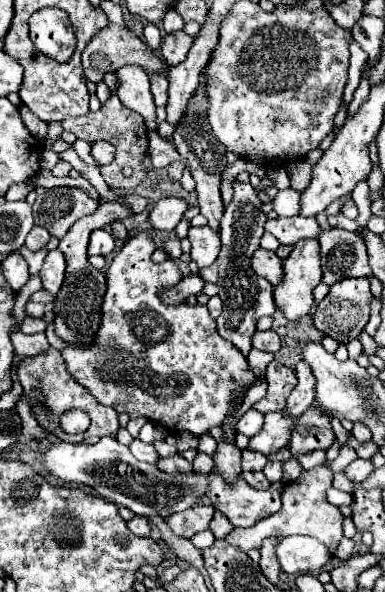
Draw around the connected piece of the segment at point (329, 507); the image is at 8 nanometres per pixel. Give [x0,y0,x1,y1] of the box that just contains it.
[226,466,342,556]

